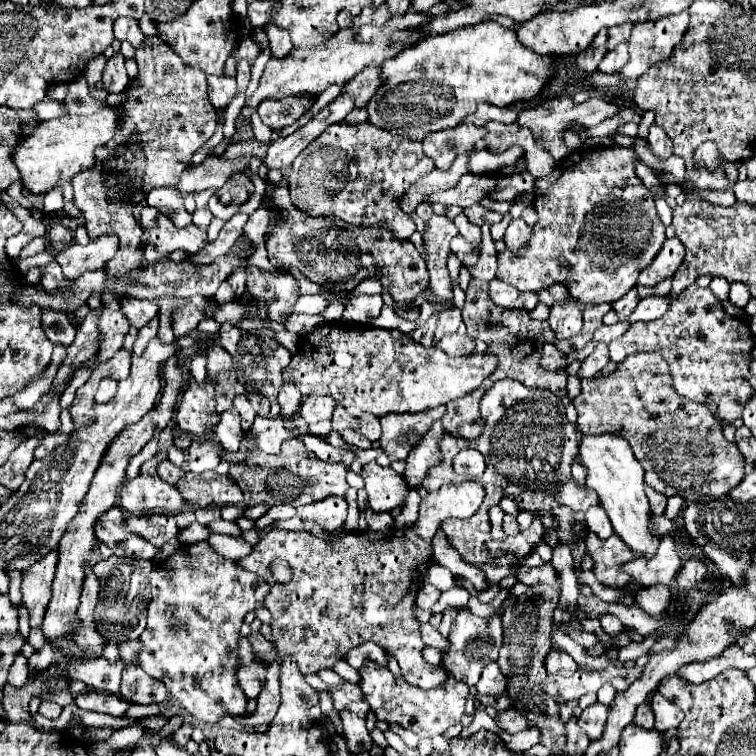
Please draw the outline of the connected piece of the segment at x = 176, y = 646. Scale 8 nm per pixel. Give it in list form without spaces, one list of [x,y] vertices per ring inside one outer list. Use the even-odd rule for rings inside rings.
[[[207,542],[181,546],[175,550],[161,568],[151,572],[151,602],[147,612],[147,626],[141,634],[143,652],[139,654],[141,668],[161,680],[173,700],[177,700],[191,716],[203,722],[219,722],[223,718],[237,718],[245,714],[247,698],[235,684],[237,670],[237,640],[239,628],[247,612],[259,606],[269,590],[269,586],[247,570],[239,570],[233,560],[215,554]]]

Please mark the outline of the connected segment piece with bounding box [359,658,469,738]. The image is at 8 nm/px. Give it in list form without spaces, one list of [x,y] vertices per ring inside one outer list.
[[[365,658],[363,666],[359,668],[359,688],[363,692],[365,702],[371,706],[375,716],[379,720],[399,724],[411,732],[415,732],[419,738],[431,738],[437,734],[445,734],[449,726],[455,726],[461,722],[461,716],[465,712],[465,698],[467,698],[467,684],[459,682],[457,678],[447,678],[443,686],[435,690],[423,690],[413,684],[409,684],[403,678],[397,678],[387,666]]]

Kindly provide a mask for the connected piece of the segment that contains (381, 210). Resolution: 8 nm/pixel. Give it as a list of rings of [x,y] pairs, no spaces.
[[[369,122],[355,126],[331,124],[295,160],[297,164],[303,160],[303,166],[299,170],[293,166],[289,192],[299,210],[309,216],[337,216],[353,226],[391,228],[403,240],[415,232],[415,224],[401,212],[399,200],[411,184],[435,168],[435,162],[425,156],[421,142],[379,130]]]

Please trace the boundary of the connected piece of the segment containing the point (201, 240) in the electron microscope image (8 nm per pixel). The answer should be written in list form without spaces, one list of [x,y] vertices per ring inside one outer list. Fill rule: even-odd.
[[[159,214],[159,218],[161,220],[151,230],[149,244],[147,244],[147,256],[145,258],[149,264],[169,256],[171,252],[175,252],[179,248],[189,250],[189,252],[199,252],[199,250],[203,250],[203,246],[209,244],[207,232],[199,230],[195,224],[187,226],[187,228],[175,228],[167,216]]]

